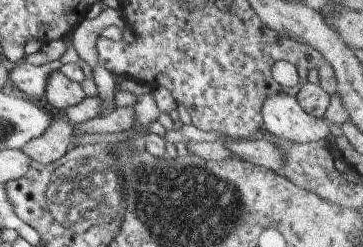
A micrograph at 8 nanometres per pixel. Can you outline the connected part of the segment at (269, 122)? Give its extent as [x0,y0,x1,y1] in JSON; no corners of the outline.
[260,92,329,144]

